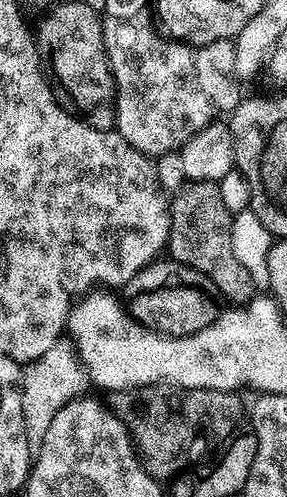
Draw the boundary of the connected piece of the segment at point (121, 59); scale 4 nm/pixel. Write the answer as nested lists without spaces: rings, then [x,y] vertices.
[[[162,33],[147,48],[108,48],[108,64],[115,77],[115,127],[129,144],[142,154],[160,156],[178,151],[201,128],[216,121],[220,116],[234,111],[241,101],[240,79],[235,72],[234,41],[210,42],[204,46],[193,46],[190,42],[172,40]]]

